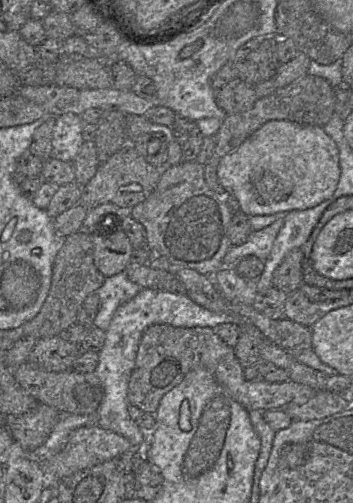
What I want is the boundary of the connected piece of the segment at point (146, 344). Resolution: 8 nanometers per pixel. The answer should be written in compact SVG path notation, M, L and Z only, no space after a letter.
M167 324L149 326L142 334L128 385L128 402L143 412L155 414L161 398L194 369L211 373L216 382L246 410L284 409L289 403L304 404L319 391L291 379L285 382L249 382L243 376L244 367L233 348L226 345L209 327L173 327Z

